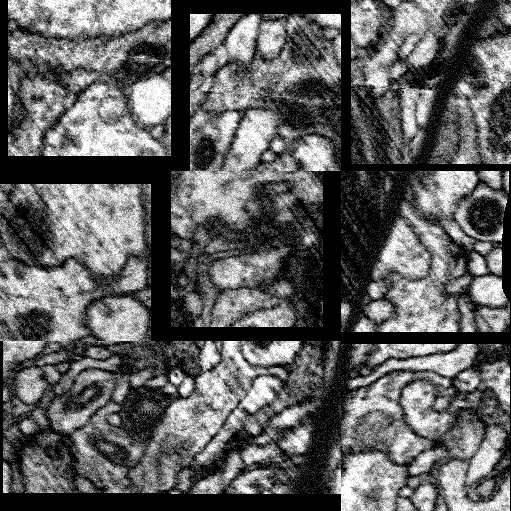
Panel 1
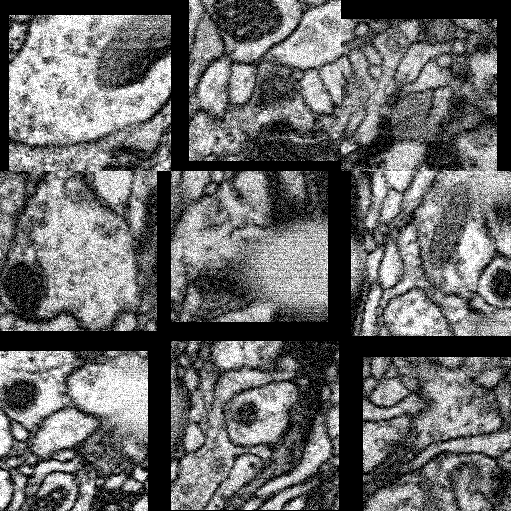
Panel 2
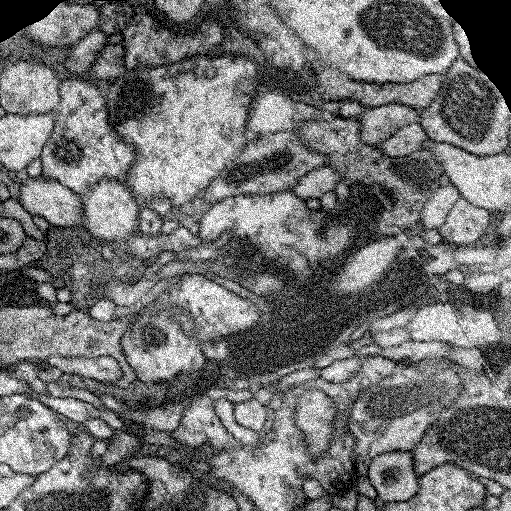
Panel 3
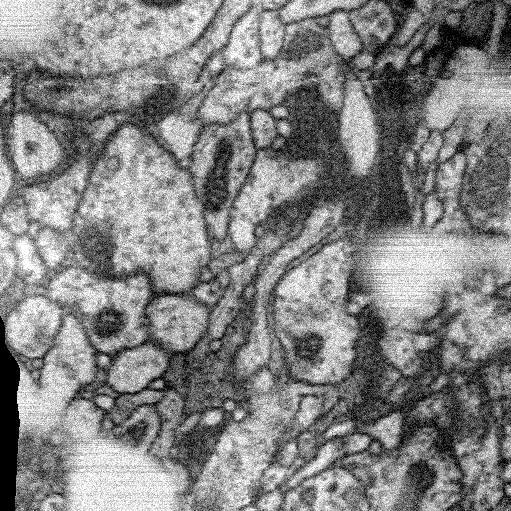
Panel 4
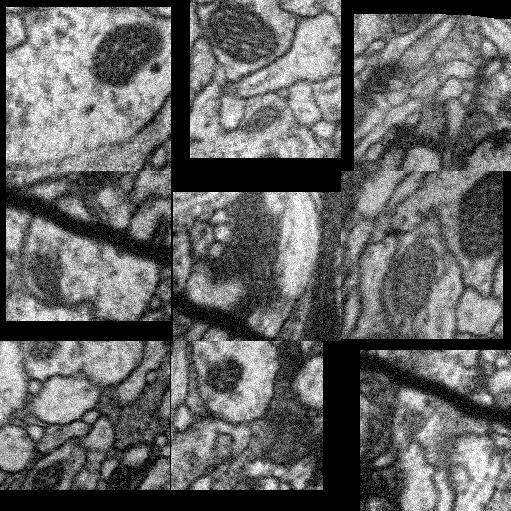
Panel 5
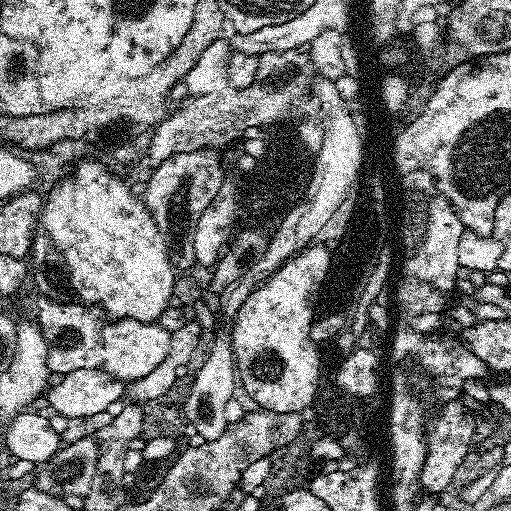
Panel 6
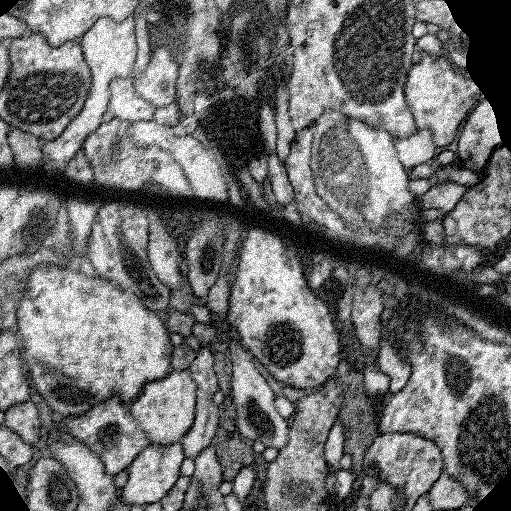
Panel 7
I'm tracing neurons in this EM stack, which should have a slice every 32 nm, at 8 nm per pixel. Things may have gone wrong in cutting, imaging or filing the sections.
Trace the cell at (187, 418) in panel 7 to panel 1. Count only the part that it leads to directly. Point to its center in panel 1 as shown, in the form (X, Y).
(122, 321)

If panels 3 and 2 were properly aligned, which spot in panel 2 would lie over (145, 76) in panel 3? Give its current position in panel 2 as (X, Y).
(11, 267)

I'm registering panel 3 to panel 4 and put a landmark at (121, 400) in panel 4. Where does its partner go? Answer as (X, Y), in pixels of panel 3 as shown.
(10, 203)

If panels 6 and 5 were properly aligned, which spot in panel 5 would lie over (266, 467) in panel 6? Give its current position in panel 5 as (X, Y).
(211, 481)

